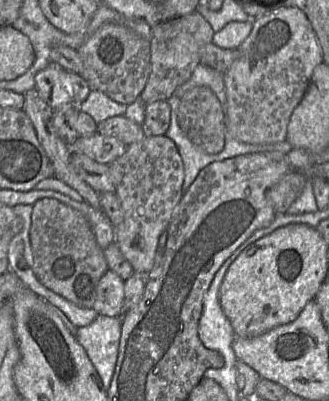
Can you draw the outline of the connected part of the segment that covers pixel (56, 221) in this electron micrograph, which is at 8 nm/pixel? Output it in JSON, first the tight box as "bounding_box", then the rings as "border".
{"bounding_box":[30,198,108,308],"border":[[[42,198],[33,204],[30,241],[38,280],[75,305],[92,308],[98,282],[108,267],[85,216],[56,199]]]}

